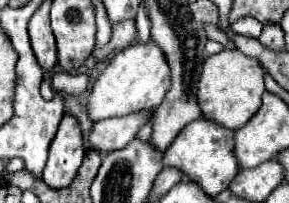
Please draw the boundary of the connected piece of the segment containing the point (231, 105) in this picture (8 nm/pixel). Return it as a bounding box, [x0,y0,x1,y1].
[197,49,265,131]

